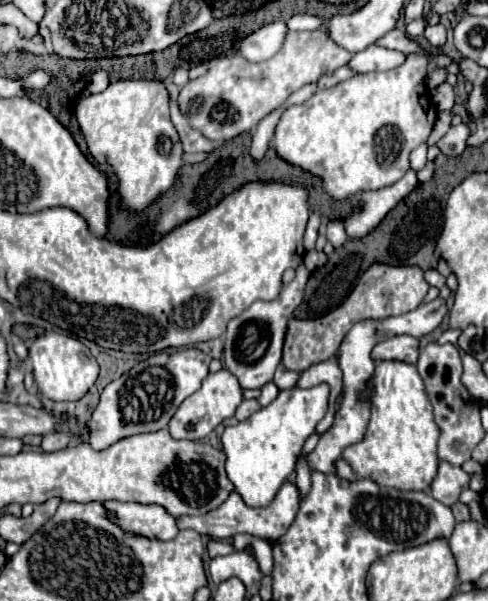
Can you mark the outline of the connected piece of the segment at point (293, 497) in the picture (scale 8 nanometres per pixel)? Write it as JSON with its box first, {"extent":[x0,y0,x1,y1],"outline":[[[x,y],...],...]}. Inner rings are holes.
{"extent":[176,481,300,541],"outline":[[[286,481],[268,507],[248,507],[248,505],[244,505],[242,497],[232,491],[230,497],[218,509],[208,511],[208,513],[198,515],[198,517],[178,517],[176,525],[178,525],[178,529],[194,529],[200,535],[208,535],[216,541],[230,539],[238,533],[246,533],[246,535],[252,535],[252,537],[258,537],[258,539],[274,541],[276,537],[282,537],[288,531],[288,527],[292,525],[292,521],[298,513],[298,507],[300,507],[300,493],[298,493],[294,483]]]}

